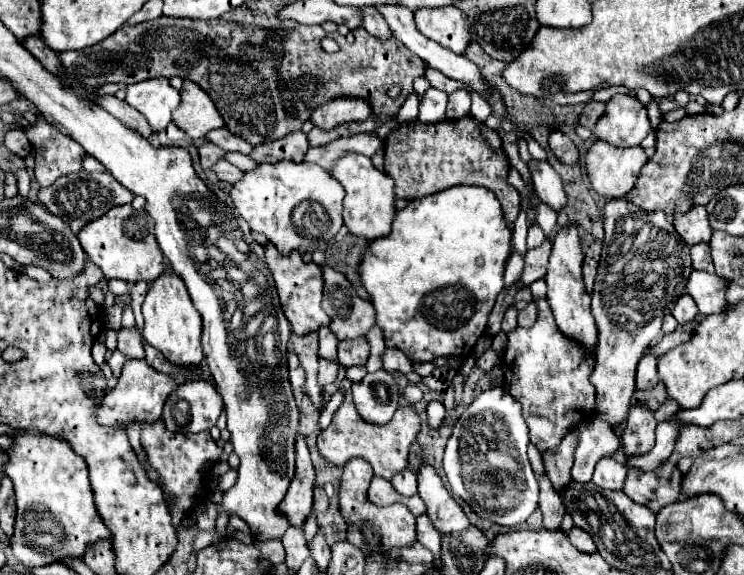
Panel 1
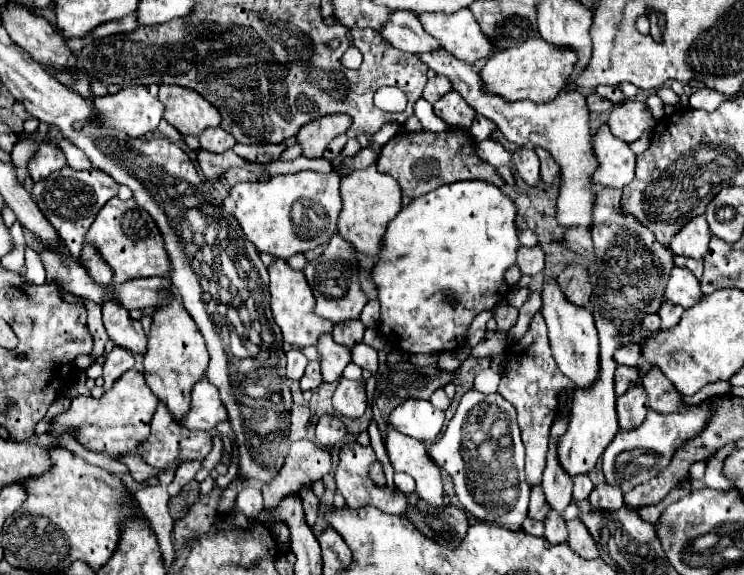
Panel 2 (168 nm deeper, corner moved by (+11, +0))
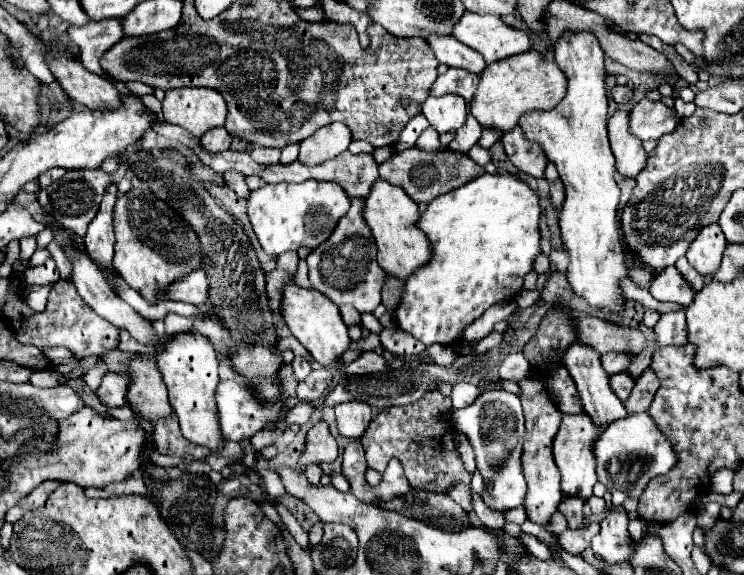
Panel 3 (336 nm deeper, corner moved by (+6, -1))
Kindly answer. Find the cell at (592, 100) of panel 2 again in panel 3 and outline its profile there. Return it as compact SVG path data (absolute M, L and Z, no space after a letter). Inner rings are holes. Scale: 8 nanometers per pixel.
M621 84L621 86L615 86L615 88L611 90L611 96L613 96L613 100L615 100L617 104L625 106L625 104L631 102L631 98L633 98L633 90L631 90L627 84Z

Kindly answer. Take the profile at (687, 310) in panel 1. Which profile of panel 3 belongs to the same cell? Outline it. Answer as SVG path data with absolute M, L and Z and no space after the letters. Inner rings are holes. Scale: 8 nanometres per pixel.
M667 312L661 314L659 322L653 328L655 332L655 348L663 346L685 346L687 344L687 324L685 324L685 312Z

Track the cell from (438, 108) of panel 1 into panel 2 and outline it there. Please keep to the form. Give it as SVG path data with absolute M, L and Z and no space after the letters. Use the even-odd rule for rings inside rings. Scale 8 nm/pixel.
M434 77L434 79L430 79L430 81L426 83L422 97L424 97L426 101L434 103L434 101L438 101L438 99L440 99L444 93L448 93L448 91L452 91L452 85L448 83L448 79L444 79L444 77Z

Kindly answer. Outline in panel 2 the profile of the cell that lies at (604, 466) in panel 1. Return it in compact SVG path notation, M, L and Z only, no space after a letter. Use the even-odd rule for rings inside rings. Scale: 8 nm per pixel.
M606 481L604 483L598 483L592 489L592 493L590 493L590 503L596 509L616 509L616 507L622 507L624 505L622 491L620 491L620 487L608 485Z

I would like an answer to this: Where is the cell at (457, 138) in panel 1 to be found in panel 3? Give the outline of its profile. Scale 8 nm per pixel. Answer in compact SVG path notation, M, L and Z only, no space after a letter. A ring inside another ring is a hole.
M409 148L403 152L395 152L387 162L383 162L379 166L381 178L387 180L393 186L399 186L407 192L407 196L417 202L417 204L429 204L433 202L437 196L447 194L463 184L467 184L469 180L477 178L479 174L483 174L483 168L477 166L467 154L459 154L459 152L423 152L419 148Z

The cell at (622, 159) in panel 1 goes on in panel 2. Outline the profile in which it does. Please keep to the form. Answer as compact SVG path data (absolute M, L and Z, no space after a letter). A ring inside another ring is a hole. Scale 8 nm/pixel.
M602 125L596 131L592 139L592 149L598 161L598 169L592 173L592 183L622 189L634 179L636 155L624 141L616 139L608 131L608 125Z

